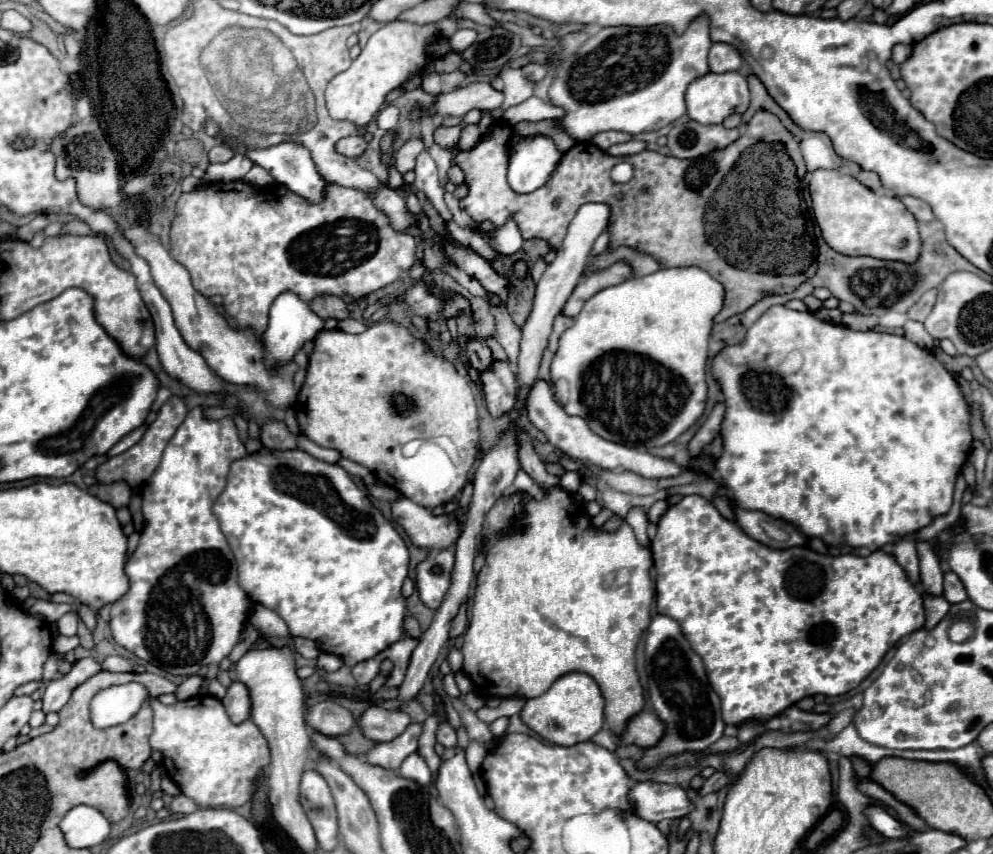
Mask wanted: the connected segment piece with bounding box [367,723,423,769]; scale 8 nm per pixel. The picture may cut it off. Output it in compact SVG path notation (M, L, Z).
M411 723L405 733L401 733L401 737L389 741L389 743L377 743L369 755L367 761L385 769L399 769L399 765L403 763L403 759L407 755L411 755L413 751L417 751L419 747L419 735L423 731L421 723Z

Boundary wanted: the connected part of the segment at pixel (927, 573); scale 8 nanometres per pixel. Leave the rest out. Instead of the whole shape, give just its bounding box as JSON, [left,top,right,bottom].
[919,543,943,595]

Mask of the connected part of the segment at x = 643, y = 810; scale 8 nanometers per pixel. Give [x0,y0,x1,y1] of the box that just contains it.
[629,783,693,823]

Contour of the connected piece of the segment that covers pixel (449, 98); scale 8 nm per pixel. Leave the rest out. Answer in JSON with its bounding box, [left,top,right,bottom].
[409,83,503,119]

